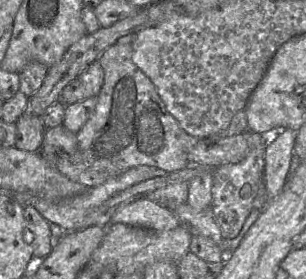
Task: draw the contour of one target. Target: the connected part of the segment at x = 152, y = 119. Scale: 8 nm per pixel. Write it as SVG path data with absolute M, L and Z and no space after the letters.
M119 44L109 47L104 53L102 53L98 57L98 61L100 62L103 70L104 70L104 83L97 95L98 102L96 107L89 117L87 122L83 125L83 127L76 133L77 142L78 142L78 153L71 157L56 157L56 168L57 170L69 178L72 181L79 182L85 185L88 188L97 187L110 179L116 178L120 176L122 173L127 171L128 169L137 167L137 166L153 166L167 172L178 172L182 169L187 168L190 165L189 162L189 152L190 150L199 142L200 139L207 138L198 138L188 134L178 123L175 117L167 110L163 100L159 96L157 92L157 88L152 83L152 81L144 74L144 72L134 63L133 61L133 48L131 44Z

